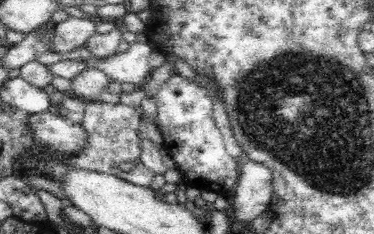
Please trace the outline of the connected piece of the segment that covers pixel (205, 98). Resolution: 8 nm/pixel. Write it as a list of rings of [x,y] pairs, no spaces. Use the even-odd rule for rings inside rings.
[[[175,73],[156,94],[157,121],[164,139],[164,147],[179,165],[187,187],[212,190],[217,194],[231,193],[240,178],[240,165],[227,153],[225,140],[213,118],[211,99],[217,90],[209,82],[193,83]]]

